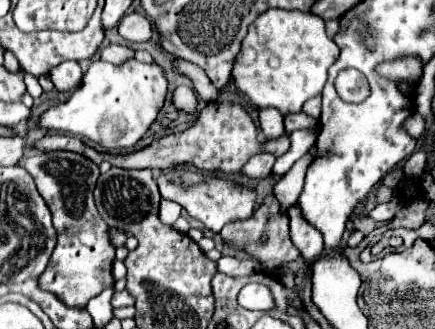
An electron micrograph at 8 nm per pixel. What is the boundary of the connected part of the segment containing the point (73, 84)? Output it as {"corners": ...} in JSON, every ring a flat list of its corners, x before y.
{"corners":[[64,62,50,70,50,80,56,86,56,90,60,90,60,92,76,90,82,82,82,70,80,70,78,62]]}

